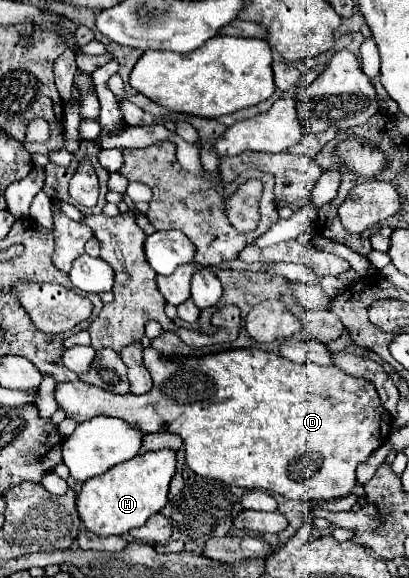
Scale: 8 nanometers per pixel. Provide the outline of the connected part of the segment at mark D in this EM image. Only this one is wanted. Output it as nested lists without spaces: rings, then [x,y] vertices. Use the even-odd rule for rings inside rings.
[[[146,348],[144,350],[144,362],[156,362],[156,382],[154,388],[144,394],[144,396],[136,396],[136,394],[126,394],[126,396],[118,396],[118,394],[110,394],[98,386],[86,384],[82,380],[78,382],[66,382],[66,384],[58,384],[56,386],[56,402],[66,410],[66,416],[84,422],[90,420],[94,416],[114,416],[120,418],[132,426],[136,426],[138,430],[142,430],[142,434],[148,432],[174,432],[178,436],[182,436],[184,444],[186,444],[186,464],[190,470],[194,470],[198,476],[204,478],[212,478],[212,480],[222,480],[226,484],[232,486],[240,486],[240,488],[248,488],[248,490],[268,490],[268,492],[276,492],[284,498],[290,500],[300,500],[300,502],[312,502],[312,500],[330,500],[330,498],[344,498],[352,492],[354,484],[356,484],[356,466],[366,462],[368,456],[380,448],[392,430],[392,416],[382,408],[378,392],[374,388],[374,384],[370,380],[360,380],[348,374],[342,374],[342,370],[338,370],[336,366],[318,366],[318,364],[294,364],[294,362],[286,362],[284,358],[278,358],[278,354],[272,352],[262,352],[262,350],[226,350],[220,354],[210,354],[210,356],[202,356],[202,358],[172,358],[172,360],[164,360],[154,348]]]

